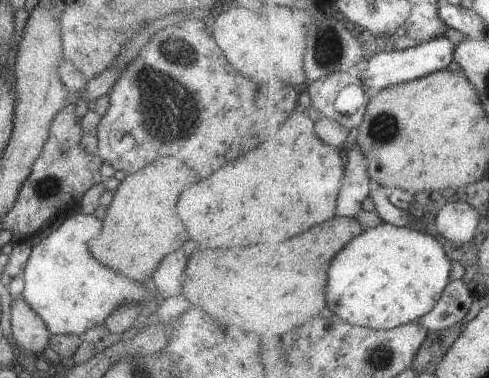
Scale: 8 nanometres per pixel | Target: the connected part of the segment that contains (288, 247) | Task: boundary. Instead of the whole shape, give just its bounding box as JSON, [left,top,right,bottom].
[181,215,366,336]

